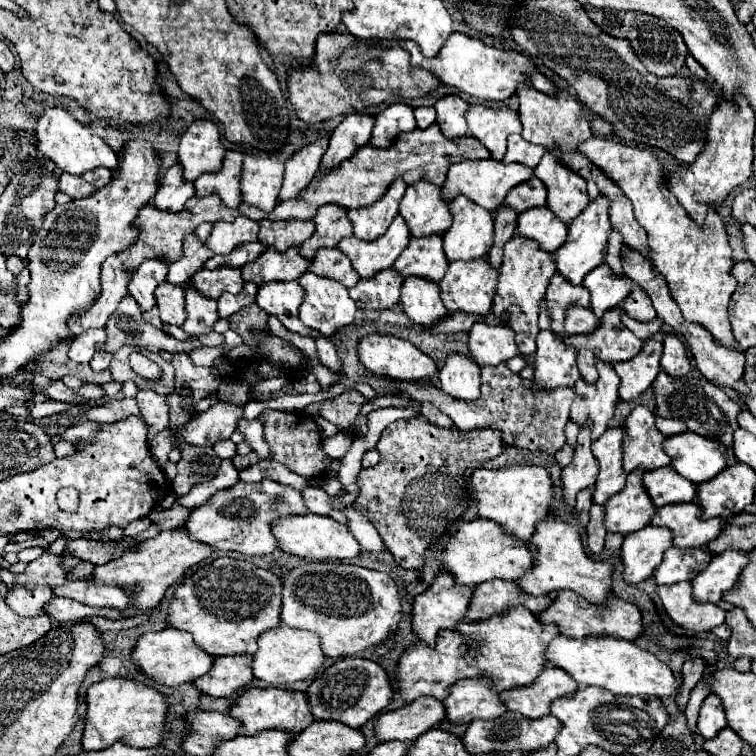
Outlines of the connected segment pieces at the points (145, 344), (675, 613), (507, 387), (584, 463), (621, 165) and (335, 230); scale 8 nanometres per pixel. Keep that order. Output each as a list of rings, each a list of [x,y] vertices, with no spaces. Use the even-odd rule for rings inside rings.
[[[126,295],[120,301],[118,309],[108,319],[106,329],[108,329],[106,351],[110,353],[114,353],[122,345],[140,345],[140,349],[150,349],[156,353],[160,351],[190,353],[202,347],[198,337],[190,337],[188,341],[178,341],[172,335],[166,335],[162,329],[144,321],[142,309],[130,295]]]
[[[692,581],[660,585],[658,595],[664,603],[664,609],[674,619],[674,623],[678,623],[686,629],[710,631],[716,625],[724,623],[724,617],[726,617],[724,609],[720,609],[716,603],[700,605],[692,597]]]
[[[500,363],[496,367],[482,367],[482,395],[476,401],[456,401],[454,397],[448,397],[440,387],[432,383],[412,383],[412,381],[396,381],[392,377],[376,377],[376,373],[366,373],[368,379],[374,379],[378,383],[386,383],[400,393],[408,395],[410,399],[418,403],[432,403],[442,413],[446,413],[454,425],[462,431],[474,431],[474,429],[500,429],[504,435],[504,443],[524,447],[524,449],[540,449],[546,453],[556,453],[566,443],[564,425],[568,421],[570,405],[574,401],[574,387],[564,389],[552,389],[552,391],[532,391],[522,385],[522,377],[518,373],[512,373],[506,363]]]
[[[588,431],[578,435],[578,445],[574,459],[562,471],[562,487],[564,487],[564,501],[574,507],[578,491],[592,485],[596,481],[596,457],[592,455],[592,437]]]
[[[594,135],[580,145],[580,153],[584,153],[596,167],[604,169],[604,173],[616,181],[624,195],[632,201],[636,219],[648,231],[654,267],[668,281],[670,295],[676,299],[682,315],[688,321],[704,325],[718,343],[738,349],[728,321],[728,303],[736,291],[736,279],[730,273],[734,261],[726,227],[718,211],[710,207],[704,225],[694,225],[686,209],[666,187],[666,169],[650,149],[630,147],[626,143]]]
[[[324,205],[316,213],[314,235],[300,245],[300,253],[312,259],[320,247],[336,247],[342,237],[352,235],[352,221],[348,221],[348,211],[340,205]]]

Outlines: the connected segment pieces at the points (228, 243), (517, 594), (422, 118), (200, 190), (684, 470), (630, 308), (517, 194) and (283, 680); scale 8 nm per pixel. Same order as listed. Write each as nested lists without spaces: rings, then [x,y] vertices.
[[[236,217],[234,221],[216,221],[206,245],[214,253],[228,255],[236,245],[258,239],[258,221],[248,217]]]
[[[486,581],[474,589],[466,619],[480,621],[494,615],[506,615],[510,607],[524,605],[532,613],[540,615],[552,605],[552,595],[534,597],[524,593],[514,581]]]
[[[416,107],[414,113],[416,113],[416,125],[420,129],[430,127],[436,121],[436,111],[432,107]]]
[[[228,149],[220,171],[204,173],[194,181],[196,195],[204,197],[204,195],[216,193],[216,195],[222,197],[222,201],[228,207],[238,207],[242,203],[240,201],[240,169],[242,169],[242,161],[244,161],[244,153]]]
[[[692,431],[668,437],[664,451],[672,457],[672,467],[696,485],[710,481],[716,473],[724,471],[730,455],[724,445]]]
[[[640,285],[632,287],[632,291],[626,297],[626,301],[622,303],[622,307],[624,307],[626,315],[636,321],[652,321],[656,317],[656,311],[650,303],[650,297],[644,293],[644,289],[640,289]]]
[[[532,177],[520,185],[516,185],[508,195],[504,205],[514,207],[518,213],[532,209],[532,207],[540,207],[546,205],[546,193],[548,189],[544,189],[544,183],[538,177]]]
[[[280,625],[258,637],[258,651],[254,653],[252,671],[256,679],[262,679],[270,685],[286,685],[316,677],[324,669],[324,659],[326,655],[320,649],[320,639],[314,633]]]

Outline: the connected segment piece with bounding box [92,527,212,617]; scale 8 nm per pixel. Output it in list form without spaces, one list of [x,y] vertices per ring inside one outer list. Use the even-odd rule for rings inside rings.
[[[180,527],[180,529],[172,529],[172,531],[162,531],[158,537],[138,543],[134,549],[126,551],[120,559],[110,561],[106,565],[98,565],[92,573],[92,581],[106,583],[106,585],[122,585],[122,587],[140,585],[138,599],[134,601],[134,605],[130,609],[124,611],[126,617],[132,617],[136,613],[156,607],[162,601],[168,587],[180,583],[182,575],[190,567],[198,565],[200,561],[208,559],[210,555],[212,555],[210,545],[202,545],[202,543],[190,539],[188,531],[184,527]]]

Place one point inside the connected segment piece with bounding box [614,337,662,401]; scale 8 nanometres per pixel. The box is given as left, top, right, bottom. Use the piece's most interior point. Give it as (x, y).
(636, 375)

